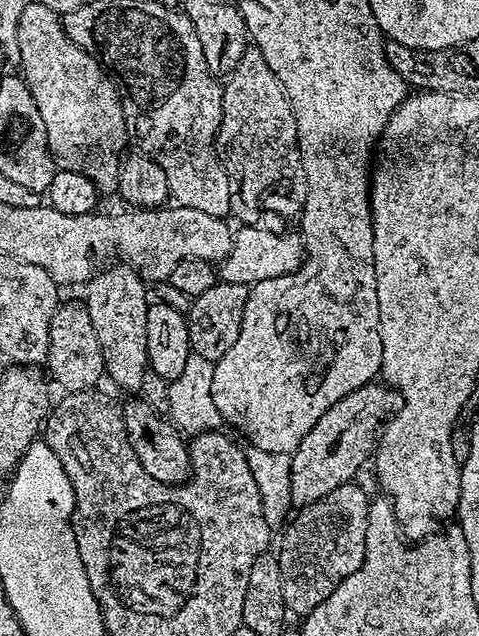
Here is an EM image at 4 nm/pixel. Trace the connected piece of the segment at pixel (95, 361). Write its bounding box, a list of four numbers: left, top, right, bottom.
[47,302,105,392]

